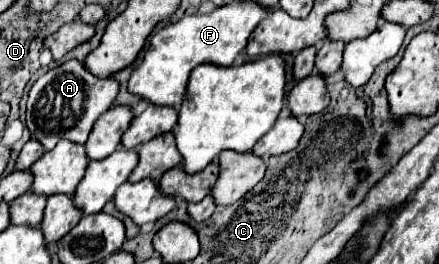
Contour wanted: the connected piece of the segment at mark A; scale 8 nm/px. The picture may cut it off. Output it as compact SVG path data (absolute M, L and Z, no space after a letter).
M77 59L47 71L29 89L25 125L31 131L31 139L37 139L45 151L51 151L59 139L83 145L95 119L113 105L117 91L119 83L115 79L95 79Z

